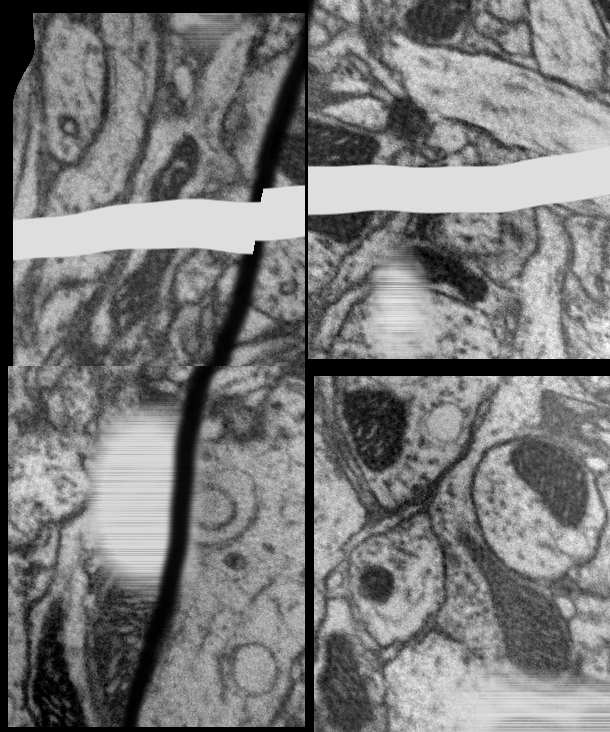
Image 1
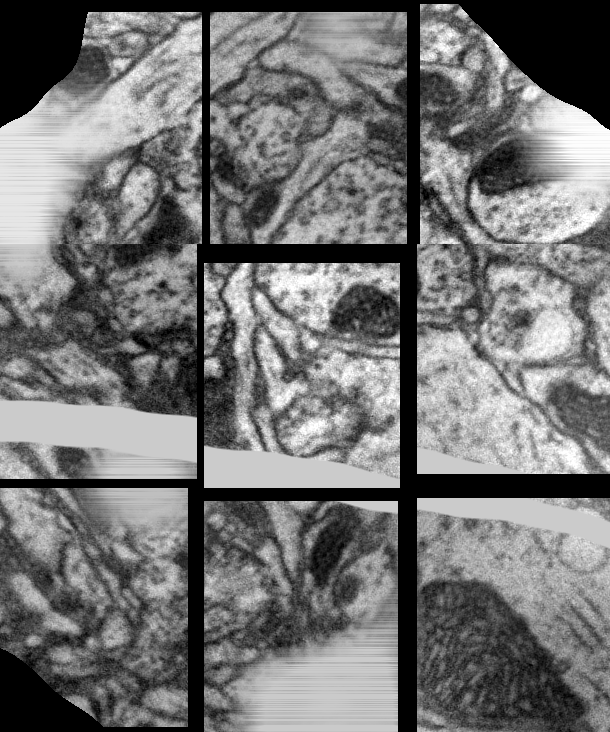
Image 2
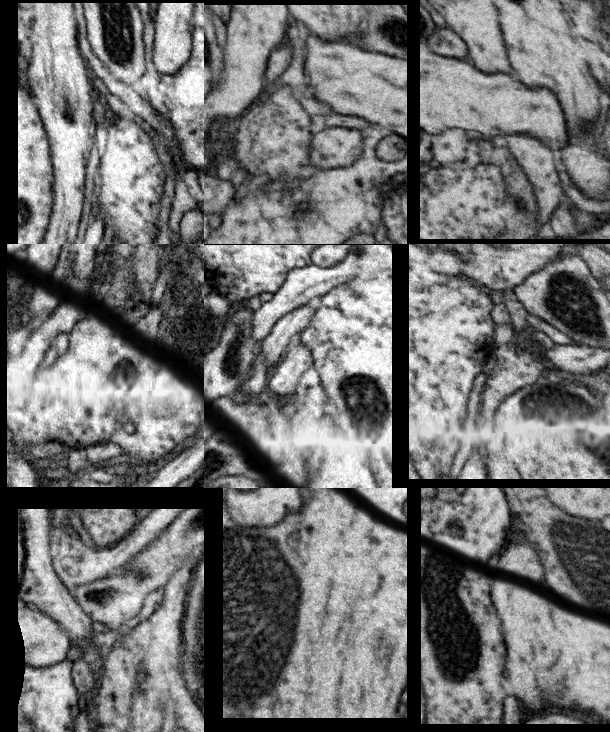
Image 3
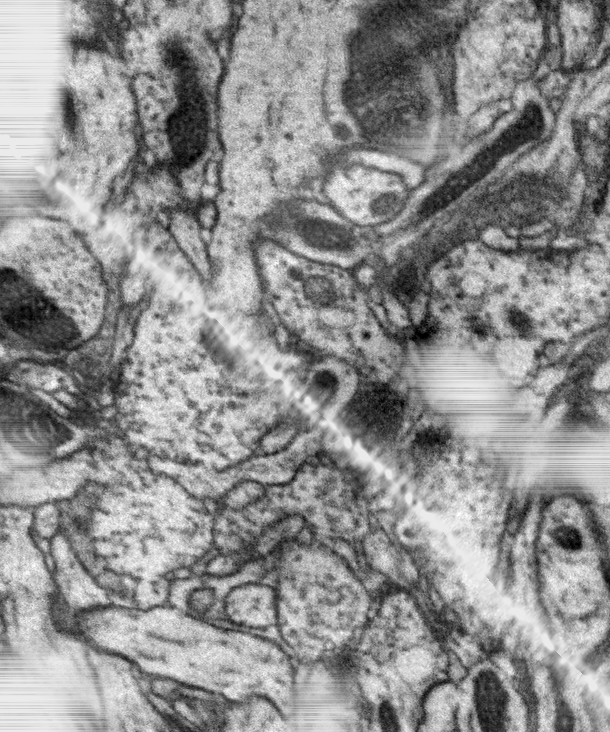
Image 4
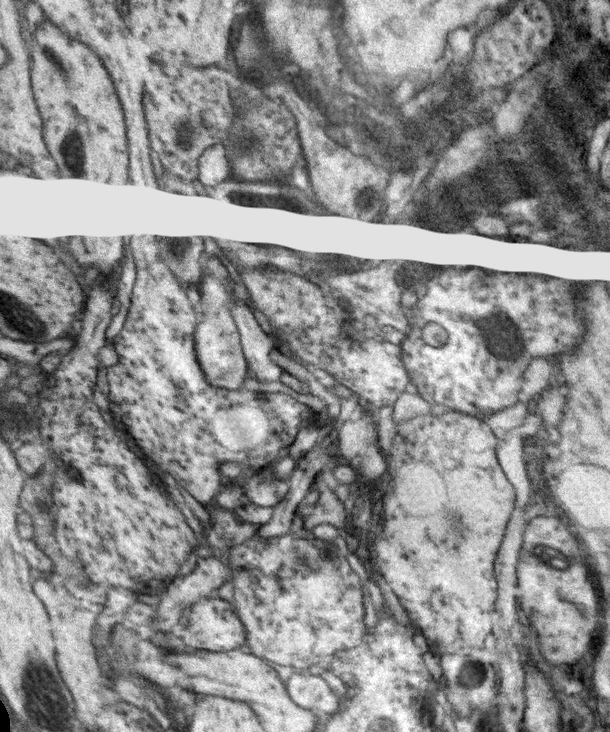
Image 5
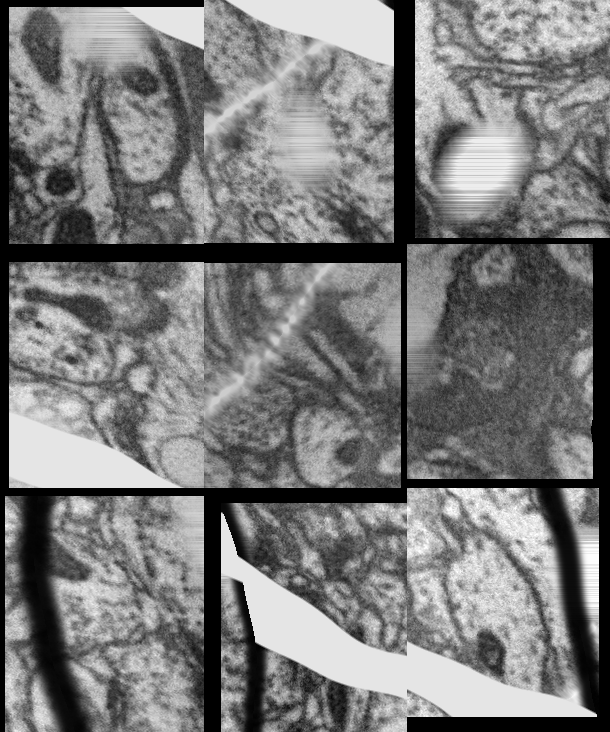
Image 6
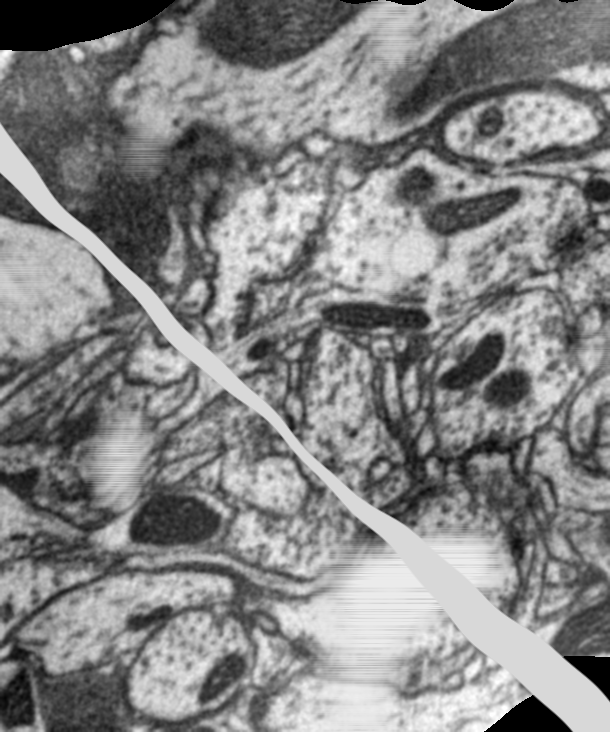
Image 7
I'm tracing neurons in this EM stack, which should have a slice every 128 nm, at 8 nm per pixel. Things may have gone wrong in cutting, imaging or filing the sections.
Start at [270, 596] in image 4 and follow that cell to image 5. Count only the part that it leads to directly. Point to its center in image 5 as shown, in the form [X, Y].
[213, 625]

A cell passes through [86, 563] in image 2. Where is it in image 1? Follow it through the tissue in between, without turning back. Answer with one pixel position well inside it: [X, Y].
[57, 316]

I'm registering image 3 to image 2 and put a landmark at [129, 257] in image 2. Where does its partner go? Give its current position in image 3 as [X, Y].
[255, 196]

